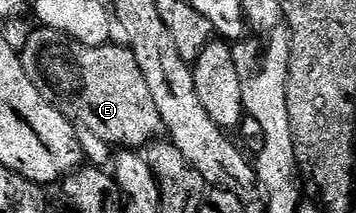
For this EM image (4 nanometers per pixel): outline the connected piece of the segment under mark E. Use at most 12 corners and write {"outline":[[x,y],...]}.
{"outline":[[33,31],[19,51],[70,123],[121,149],[162,134],[128,46]]}

